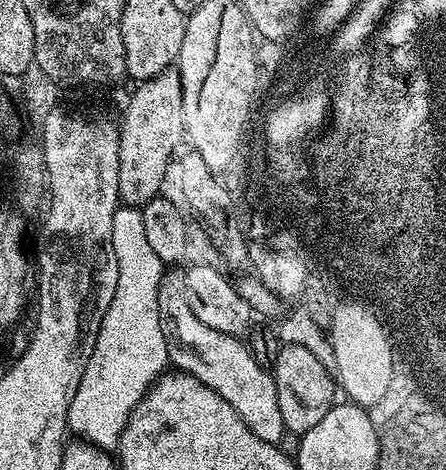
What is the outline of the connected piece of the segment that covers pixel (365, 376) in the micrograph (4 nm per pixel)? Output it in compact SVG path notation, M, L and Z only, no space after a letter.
M345 306L341 314L331 314L330 323L327 335L330 344L334 346L336 363L339 364L339 386L346 390L348 401L366 408L374 406L388 386L390 373L389 348L385 345L385 338L381 338L381 326L377 326L377 322L373 322L373 318L369 318L361 306Z

